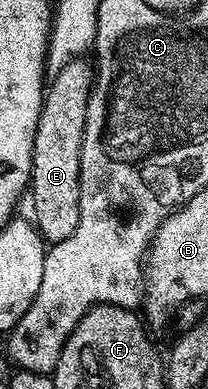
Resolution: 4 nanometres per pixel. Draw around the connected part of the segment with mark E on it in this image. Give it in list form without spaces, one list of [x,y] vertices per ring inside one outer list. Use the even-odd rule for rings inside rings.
[[[81,56],[72,58],[64,68],[56,71],[45,91],[39,120],[35,128],[33,159],[31,160],[27,190],[33,196],[33,207],[35,208],[35,216],[32,221],[41,233],[41,237],[49,244],[67,240],[67,236],[71,236],[71,232],[75,232],[75,224],[79,224],[79,192],[81,191],[79,156],[81,155],[81,141],[85,131],[85,109],[87,108],[91,85],[91,66],[90,63],[88,66],[84,60],[85,58]]]

